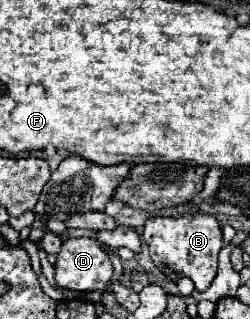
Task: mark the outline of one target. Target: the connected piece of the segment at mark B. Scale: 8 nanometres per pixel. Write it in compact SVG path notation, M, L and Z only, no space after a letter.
M183 214L177 218L149 218L143 226L143 240L149 246L151 258L155 266L167 274L167 278L175 280L187 276L195 282L197 290L205 290L211 286L217 274L217 254L223 248L223 234L221 224L213 214Z

